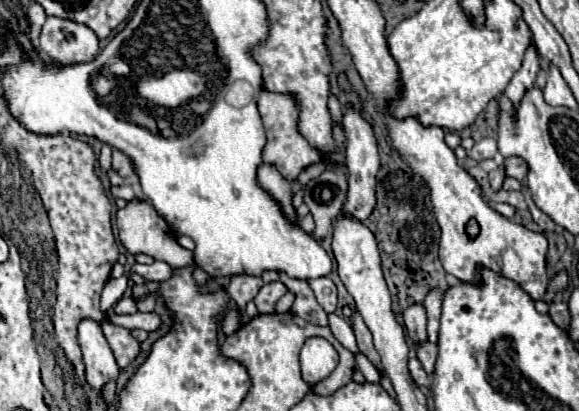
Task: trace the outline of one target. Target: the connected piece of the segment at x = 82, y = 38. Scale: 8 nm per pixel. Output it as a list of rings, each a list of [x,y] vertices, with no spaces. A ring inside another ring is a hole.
[[[50,16],[42,26],[40,52],[58,64],[84,64],[98,56],[100,46],[96,34],[84,24]]]

